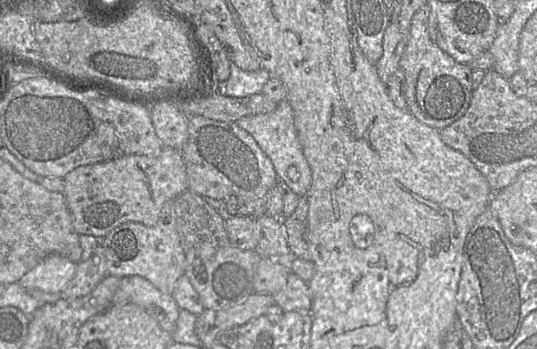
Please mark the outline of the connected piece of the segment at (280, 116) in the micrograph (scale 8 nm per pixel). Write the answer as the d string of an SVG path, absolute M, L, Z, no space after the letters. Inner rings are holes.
M282 100L277 103L276 109L272 112L245 116L235 123L254 138L258 146L271 160L277 178L285 183L297 196L305 197L311 185L312 174L298 139L293 110L288 101ZM291 165L294 165L299 170L300 178L297 182L291 181L286 175L286 170Z

